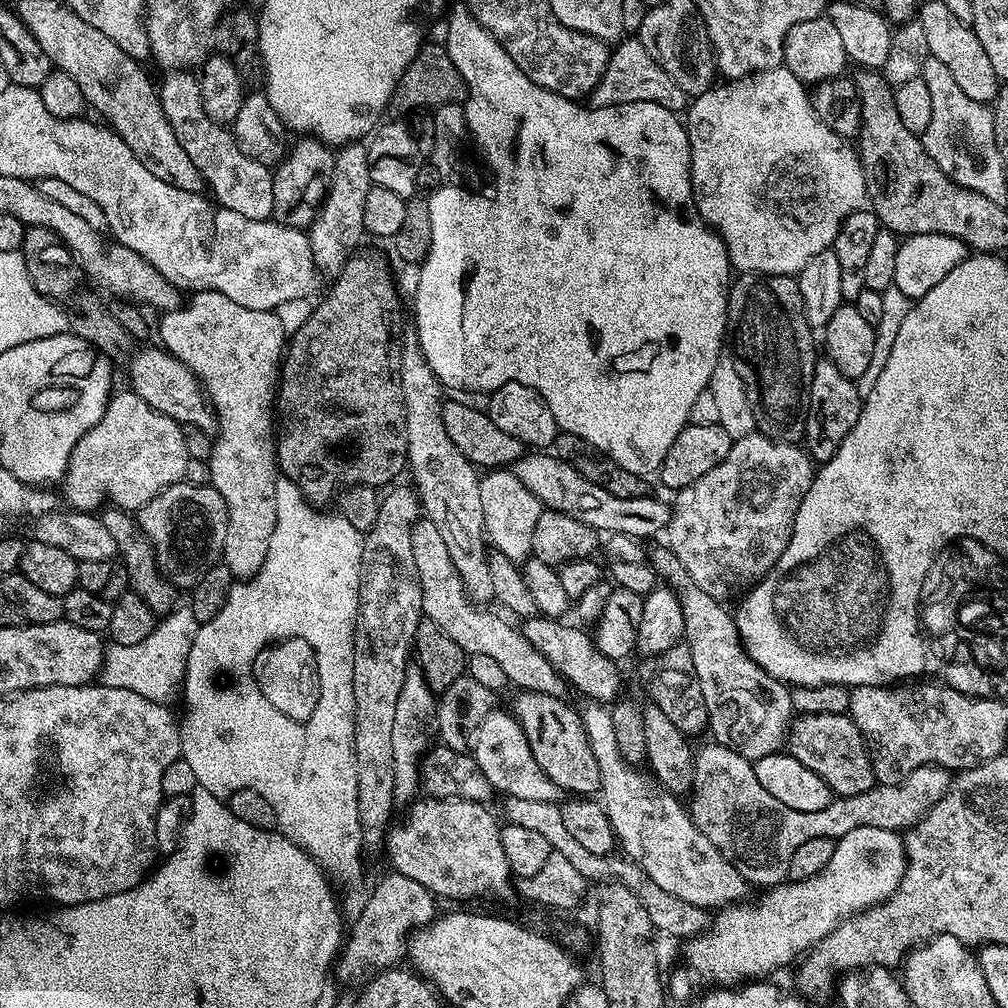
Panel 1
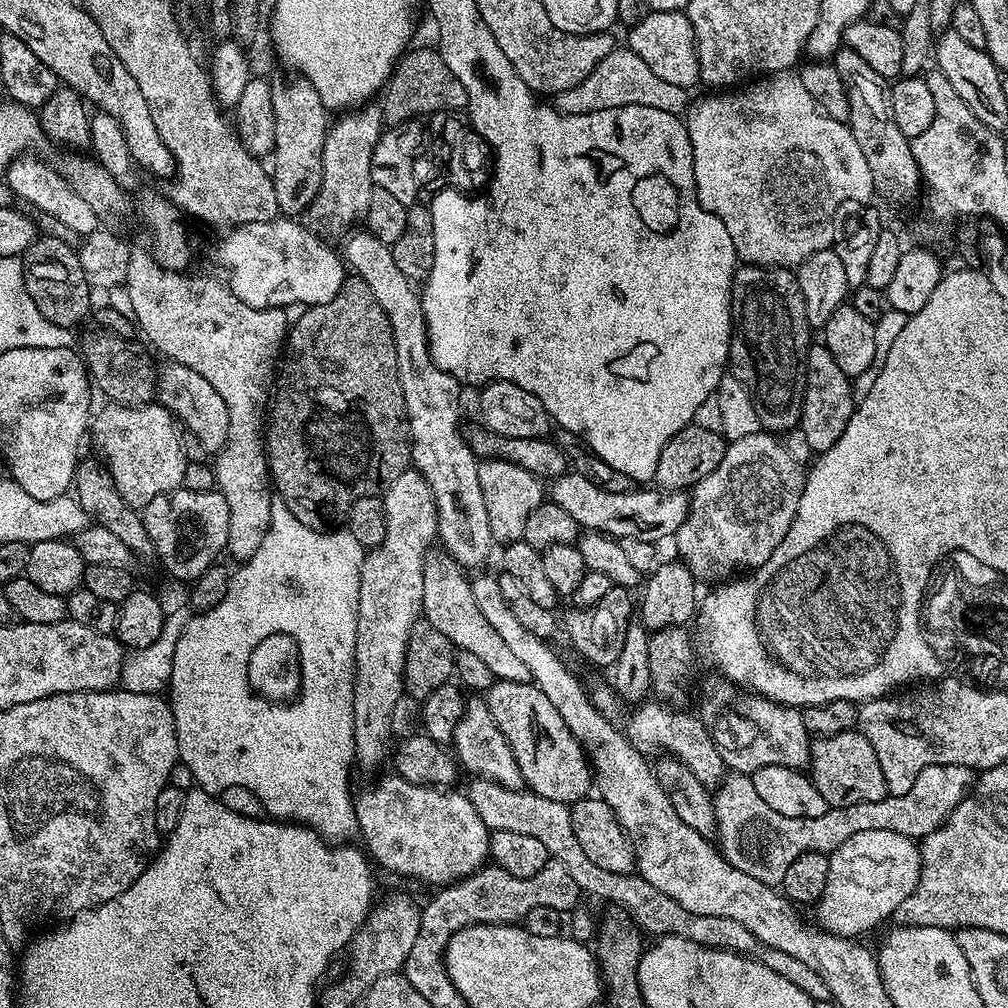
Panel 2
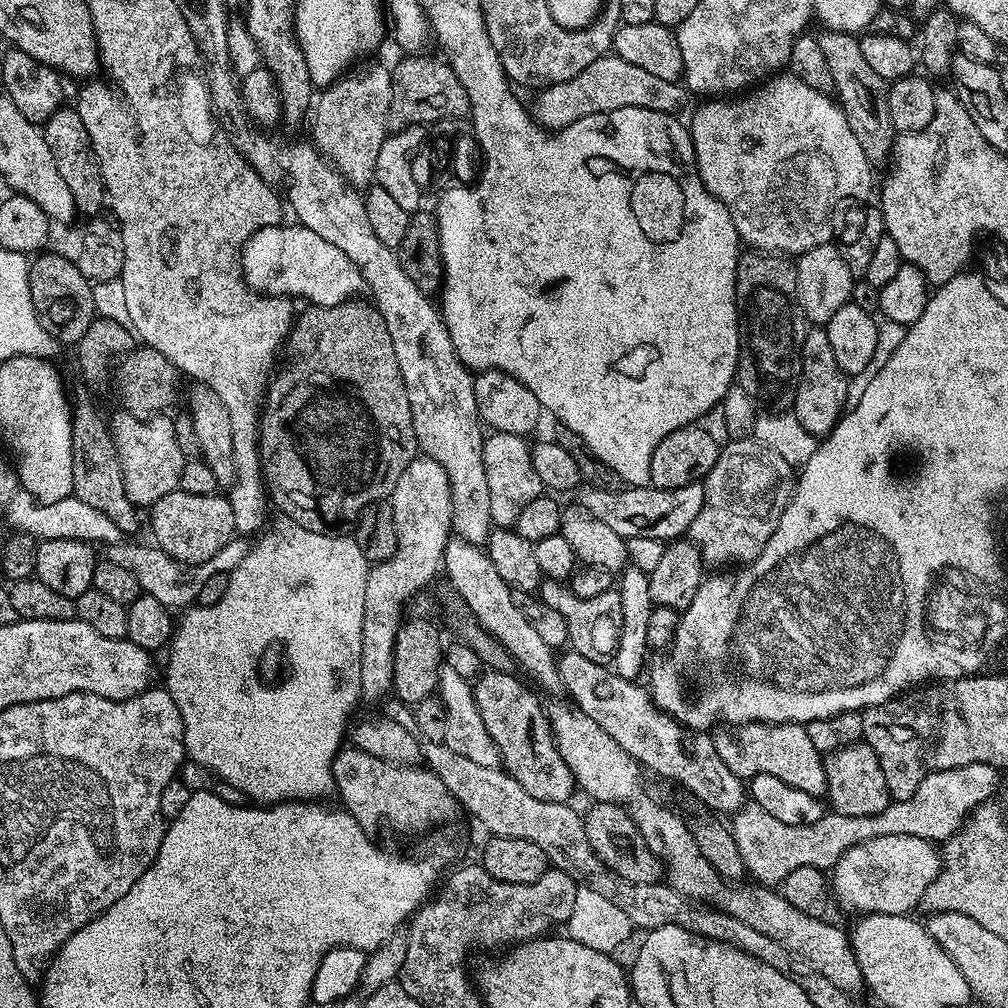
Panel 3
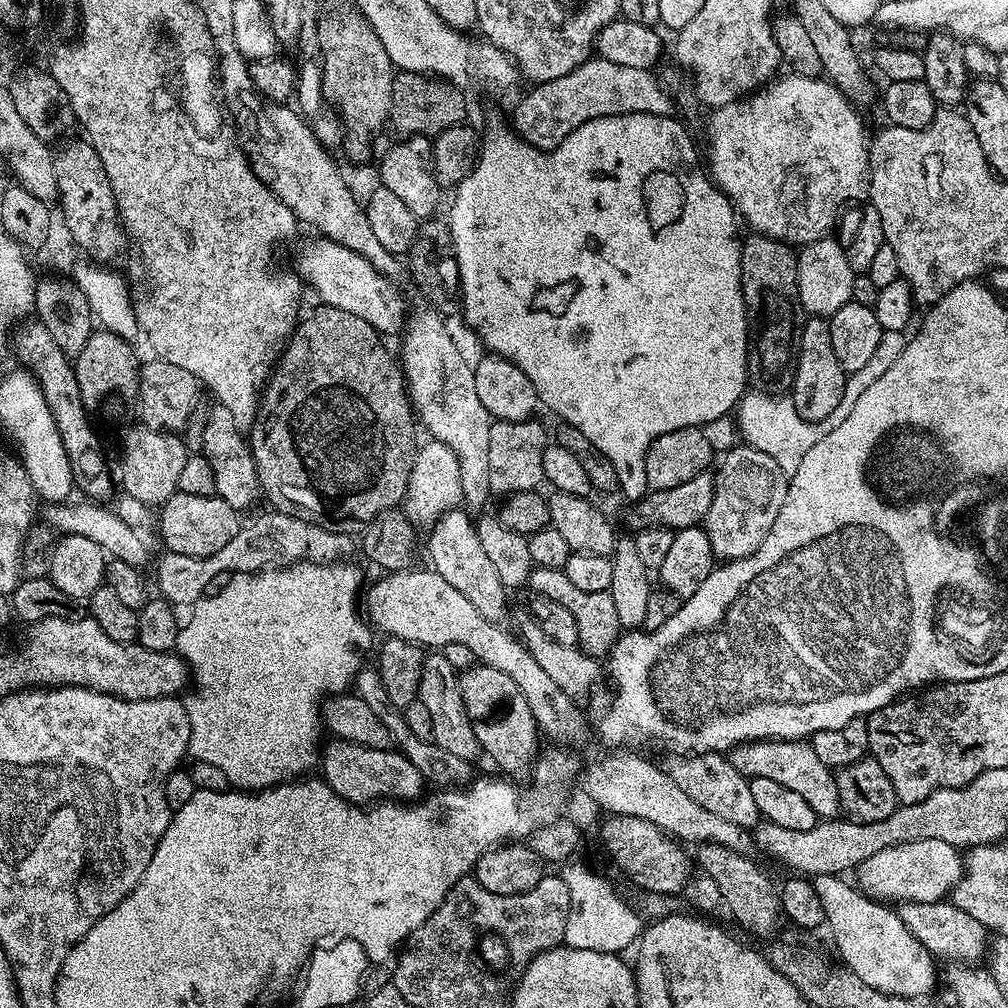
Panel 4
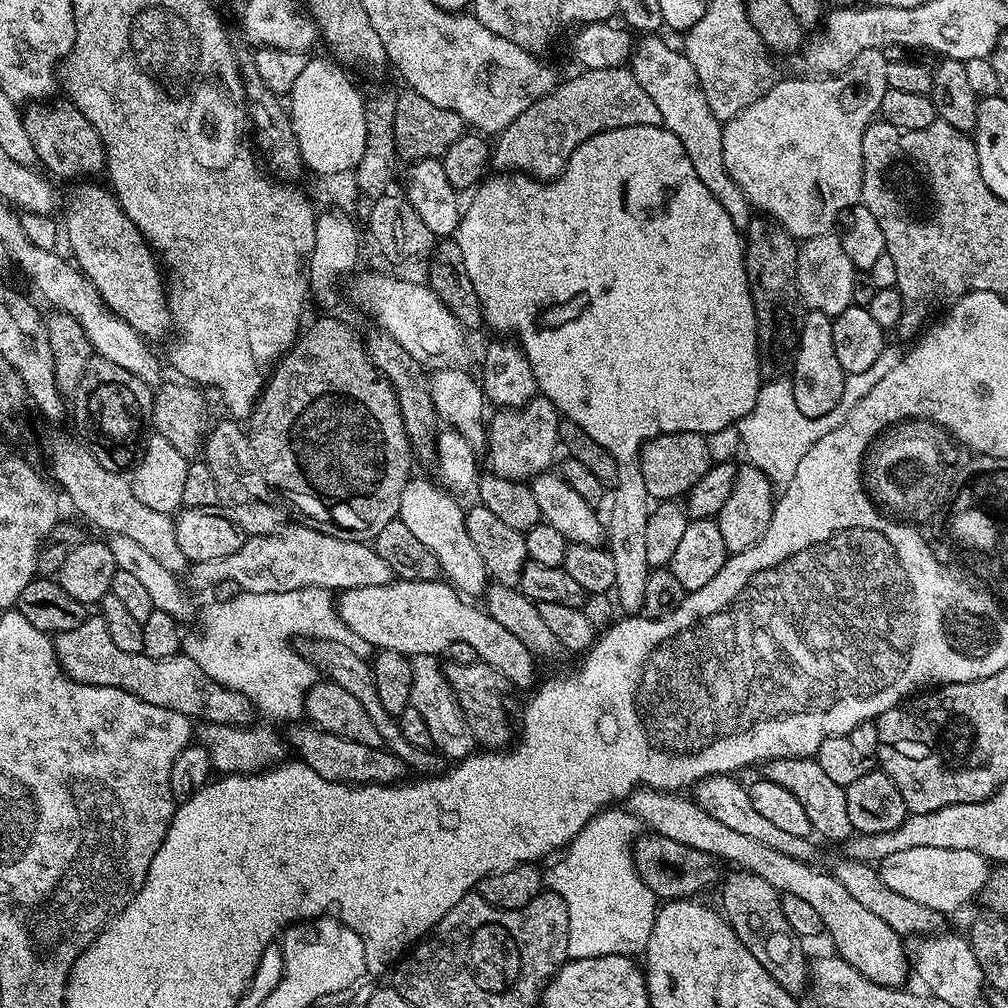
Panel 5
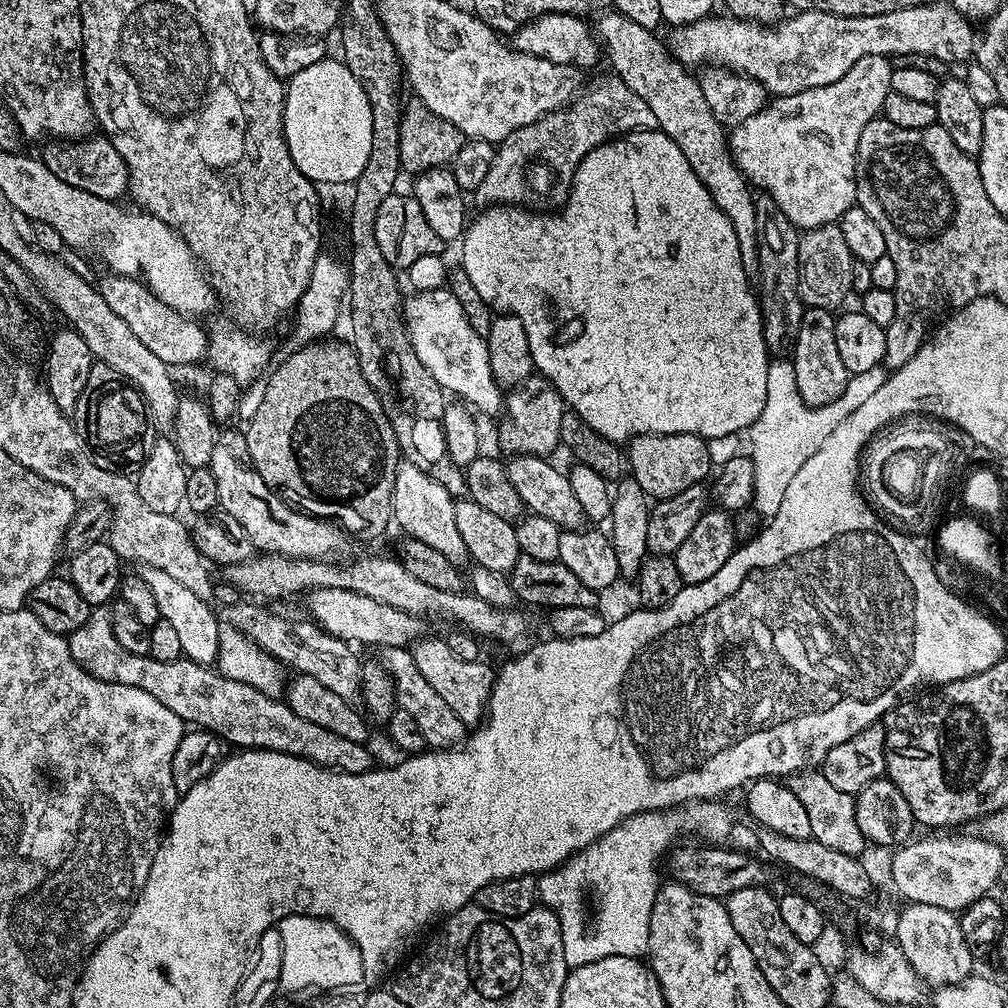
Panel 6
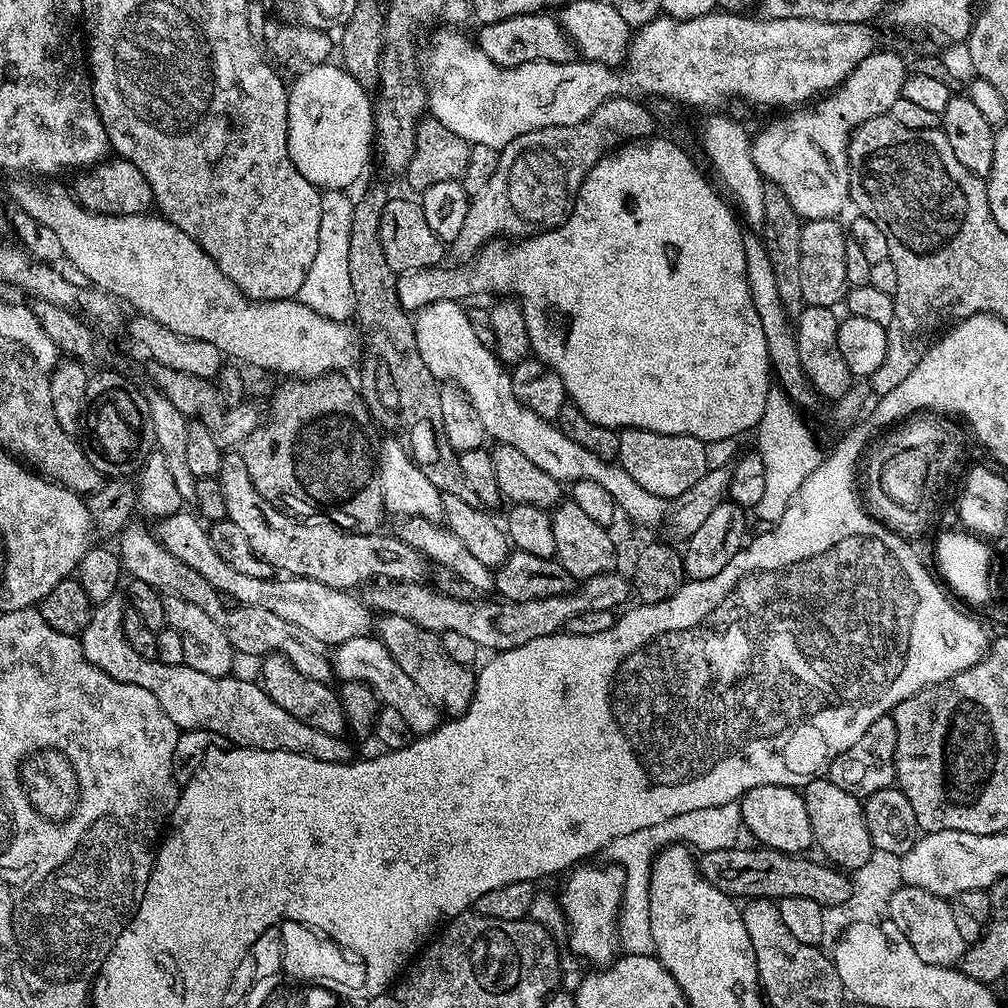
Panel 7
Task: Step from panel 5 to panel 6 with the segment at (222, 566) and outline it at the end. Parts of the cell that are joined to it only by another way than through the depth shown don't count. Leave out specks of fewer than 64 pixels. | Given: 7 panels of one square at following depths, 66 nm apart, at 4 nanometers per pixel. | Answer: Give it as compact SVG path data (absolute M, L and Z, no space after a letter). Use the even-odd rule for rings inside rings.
M256 554L250 560L227 565L222 576L241 594L249 592L252 595L249 597L252 598L265 596L268 600L276 600L279 596L292 596L295 592L302 594L314 588L345 588L358 594L366 594L366 598L374 598L378 602L401 608L404 612L416 614L419 613L419 608L433 608L434 611L457 620L460 623L457 625L481 637L493 636L504 644L512 644L527 634L528 620L519 612L519 607L495 608L490 606L490 602L482 602L482 598L473 596L468 590L434 590L434 586L426 586L426 582L414 578L414 574L410 574L410 570L406 570L406 566L402 566L399 560L388 556L364 556L345 568L339 568L336 562L327 560L291 560L289 556Z

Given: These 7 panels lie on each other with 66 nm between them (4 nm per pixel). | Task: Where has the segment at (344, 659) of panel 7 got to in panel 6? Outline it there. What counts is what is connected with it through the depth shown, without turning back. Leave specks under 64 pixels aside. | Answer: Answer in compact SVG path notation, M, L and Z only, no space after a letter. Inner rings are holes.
M407 647L385 648L379 655L379 663L383 664L392 676L398 707L413 716L418 730L422 730L425 745L432 750L451 750L463 745L466 740L466 726L460 721L458 714L454 714L454 710L450 710L450 706L446 706L446 702L438 698L434 686L430 686L430 682L422 678L422 670L418 670L411 651Z

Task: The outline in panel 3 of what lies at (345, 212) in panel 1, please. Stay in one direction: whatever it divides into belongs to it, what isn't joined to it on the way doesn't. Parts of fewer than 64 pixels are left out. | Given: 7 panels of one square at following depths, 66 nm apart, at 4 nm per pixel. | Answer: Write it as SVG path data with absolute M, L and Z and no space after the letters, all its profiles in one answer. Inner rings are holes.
M372 65L369 70L362 70L356 74L346 74L339 77L332 85L327 85L317 97L314 106L314 124L312 126L311 141L316 150L326 157L336 167L340 175L353 187L365 189L375 181L378 153L382 142L388 135L388 116L390 101L393 98L393 82L391 69L385 65Z

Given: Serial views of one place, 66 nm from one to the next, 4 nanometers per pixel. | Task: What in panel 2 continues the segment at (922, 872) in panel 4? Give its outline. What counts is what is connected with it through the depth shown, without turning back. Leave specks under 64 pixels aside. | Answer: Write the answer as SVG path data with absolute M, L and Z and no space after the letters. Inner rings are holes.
M862 830L862 834L854 834L850 838L846 838L846 842L842 842L842 846L838 846L830 853L828 861L830 862L830 874L826 878L826 888L819 900L815 901L816 916L819 927L826 932L832 932L834 935L844 937L860 938L863 932L868 932L871 928L876 928L884 919L895 917L896 911L902 906L902 902L906 902L906 898L910 898L910 894L914 890L914 886L918 886L918 878L920 877L920 849L917 841L906 834L898 834L894 830Z

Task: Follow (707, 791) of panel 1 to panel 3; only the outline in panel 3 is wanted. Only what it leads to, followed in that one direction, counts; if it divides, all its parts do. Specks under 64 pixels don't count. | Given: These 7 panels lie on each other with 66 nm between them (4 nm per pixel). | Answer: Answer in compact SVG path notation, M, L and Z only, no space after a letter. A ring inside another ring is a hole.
M971 764L970 766L958 766L950 770L938 770L932 772L914 790L914 794L905 800L892 800L886 810L870 812L867 816L843 816L834 811L829 811L823 818L813 824L802 826L790 826L780 819L766 814L762 806L748 802L743 808L739 808L731 817L730 831L738 848L738 854L742 854L742 862L745 871L757 885L778 886L790 874L790 870L798 870L798 866L814 866L831 870L836 863L856 844L866 842L870 838L882 838L886 834L914 834L914 838L943 842L950 839L955 832L964 827L965 820L979 804L990 799L997 791L1002 777L999 776L997 765L994 764Z

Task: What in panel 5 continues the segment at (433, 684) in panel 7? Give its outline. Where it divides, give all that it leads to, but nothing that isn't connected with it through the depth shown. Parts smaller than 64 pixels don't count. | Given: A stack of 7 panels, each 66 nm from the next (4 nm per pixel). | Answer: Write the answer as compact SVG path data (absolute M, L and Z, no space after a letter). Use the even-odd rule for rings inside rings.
M477 662L474 664L449 663L444 668L444 676L456 695L458 706L466 718L466 726L472 731L473 741L488 750L503 749L514 736L513 725L512 728L508 725L508 708L504 705L508 700L510 685L503 674L491 668L489 664Z

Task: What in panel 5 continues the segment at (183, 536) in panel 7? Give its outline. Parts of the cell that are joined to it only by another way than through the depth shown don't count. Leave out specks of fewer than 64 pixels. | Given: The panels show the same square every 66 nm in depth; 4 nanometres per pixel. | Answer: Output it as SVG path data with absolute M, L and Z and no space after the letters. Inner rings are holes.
M396 578L392 583L382 586L343 589L336 600L336 610L355 639L373 644L373 649L401 652L409 658L439 657L447 653L448 648L454 646L454 642L466 642L474 649L477 661L489 664L491 668L501 672L513 689L531 689L537 683L537 657L533 656L530 650L526 650L526 646L522 646L519 638L514 638L514 634L510 634L506 626L494 622L494 618L488 615L483 607L475 608L472 604L475 603L469 602L443 579Z

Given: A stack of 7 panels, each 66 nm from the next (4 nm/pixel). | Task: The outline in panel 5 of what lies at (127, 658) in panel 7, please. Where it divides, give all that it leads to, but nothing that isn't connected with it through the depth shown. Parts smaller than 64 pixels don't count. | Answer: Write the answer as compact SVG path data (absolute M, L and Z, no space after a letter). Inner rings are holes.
M99 614L85 618L78 630L59 633L54 640L54 651L64 673L72 680L126 690L142 698L142 702L150 702L150 706L162 706L197 721L200 719L200 722L236 724L247 721L244 719L254 712L252 703L245 696L214 682L191 655L177 654L159 660L145 656L143 652L126 654L126 650L118 650ZM296 722L289 728L292 729L286 740L291 751L293 748L297 752L293 753L317 774L322 774L322 778L350 784L394 784L405 779L406 766L402 758L384 748L371 748L362 746L362 742L350 742L350 738L338 738L338 734L324 732L311 722Z

